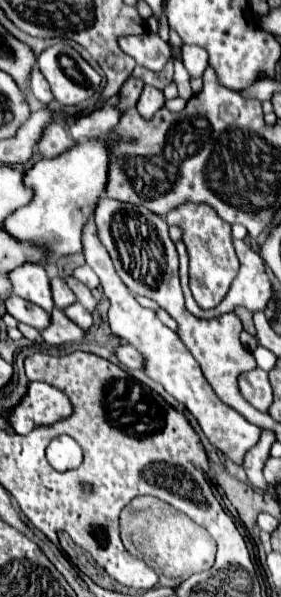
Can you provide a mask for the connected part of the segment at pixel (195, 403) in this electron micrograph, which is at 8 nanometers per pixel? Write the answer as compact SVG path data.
M94 219L84 229L84 255L86 255L86 263L100 277L104 295L110 301L108 321L110 321L112 333L140 351L140 355L144 357L144 373L152 381L160 383L180 405L184 405L184 409L188 409L188 413L192 413L196 417L202 433L208 437L212 447L216 447L218 451L228 455L230 461L242 465L246 451L250 447L254 447L260 439L260 427L252 425L236 409L232 409L224 401L220 401L220 397L212 391L210 383L206 381L200 365L196 363L192 353L184 347L184 343L178 339L178 335L172 329L168 329L166 325L162 325L162 321L156 317L154 311L142 307L134 299L134 295L128 291L128 287L116 275L116 271L112 267L112 259L108 257L102 243L98 241Z

